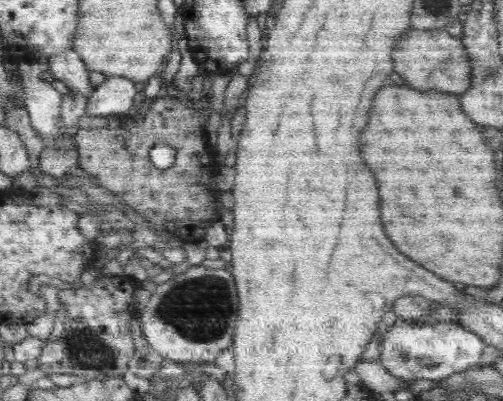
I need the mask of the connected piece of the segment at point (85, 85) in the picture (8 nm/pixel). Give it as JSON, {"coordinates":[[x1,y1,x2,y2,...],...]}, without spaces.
{"coordinates":[[66,51,49,57,50,73,54,79,62,81,72,94,80,93,84,97,92,95,90,71,76,52]]}

